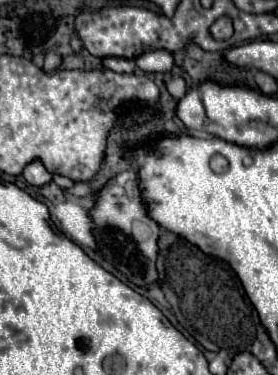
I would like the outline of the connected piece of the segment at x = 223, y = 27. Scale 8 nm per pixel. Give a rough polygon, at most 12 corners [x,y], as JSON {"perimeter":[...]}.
{"perimeter":[[228,17],[212,23],[210,35],[216,41],[232,37],[232,23]]}

